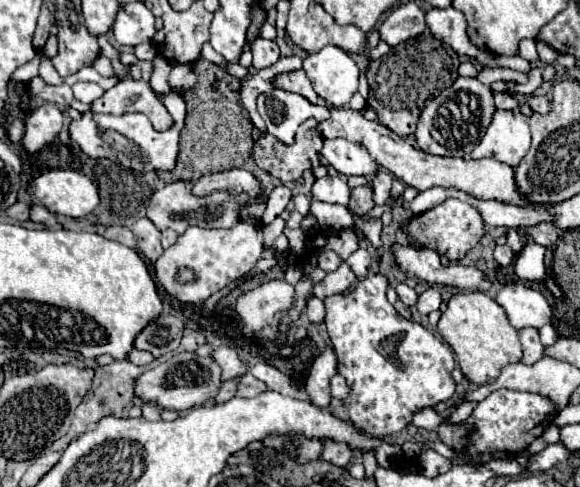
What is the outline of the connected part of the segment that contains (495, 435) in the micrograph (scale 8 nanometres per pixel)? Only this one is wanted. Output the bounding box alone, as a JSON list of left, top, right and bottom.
[461,390,557,464]

